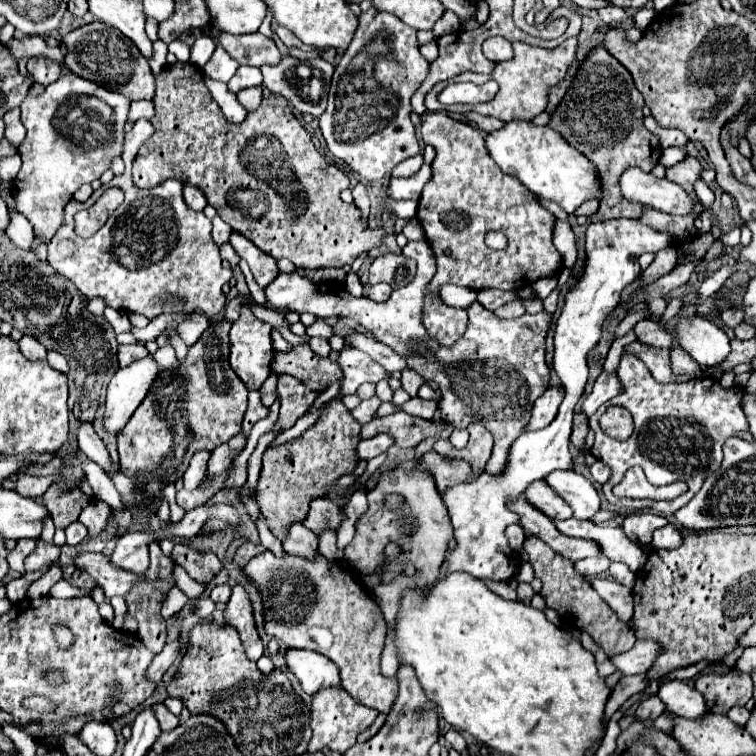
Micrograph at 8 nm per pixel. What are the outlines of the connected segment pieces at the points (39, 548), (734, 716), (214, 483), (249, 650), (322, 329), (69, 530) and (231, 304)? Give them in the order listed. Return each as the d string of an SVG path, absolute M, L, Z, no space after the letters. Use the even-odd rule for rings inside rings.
M38 539L38 545L34 549L34 553L30 553L30 557L26 557L24 567L26 571L36 571L46 563L52 563L60 557L60 547L54 543L44 543L42 539Z
M734 707L734 709L728 711L728 717L730 717L730 721L734 721L736 725L744 727L750 718L750 713L751 712L747 710L746 707Z
M226 473L216 477L216 479L212 479L212 481L208 481L208 485L204 489L194 489L194 491L182 489L182 491L178 491L178 505L184 507L184 509L194 509L194 507L206 503L214 493L218 493L218 489L222 487L224 479L226 479Z
M236 585L232 589L232 597L228 601L228 609L226 609L224 615L226 615L226 623L238 629L248 659L258 661L264 655L266 649L264 649L262 639L256 631L254 609L252 609L252 603L250 603L250 597L240 585Z
M316 319L312 325L306 327L306 335L314 337L314 335L326 335L326 337L332 337L334 335L334 329L330 325L326 325L322 319Z
M75 521L65 529L66 544L77 545L88 535L88 530L82 523Z
M234 297L234 299L230 299L228 303L226 303L226 311L224 311L224 319L226 321L230 321L230 323L234 323L238 317L240 317L240 309L242 309L242 299L240 297Z

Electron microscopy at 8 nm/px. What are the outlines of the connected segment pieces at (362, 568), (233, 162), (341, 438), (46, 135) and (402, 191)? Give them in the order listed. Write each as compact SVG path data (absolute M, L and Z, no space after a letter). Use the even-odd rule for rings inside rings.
M388 469L380 475L376 487L368 491L368 511L356 521L354 539L344 549L344 557L352 563L362 575L372 575L374 571L382 569L382 583L390 583L396 575L406 575L406 565L414 565L414 589L426 589L426 585L434 585L440 577L440 567L444 563L448 541L452 539L452 525L448 519L446 505L434 487L434 477L430 473L422 473L422 469ZM386 495L400 495L404 497L404 507L394 513L390 511L384 501ZM388 543L396 543L400 547L400 555L394 561L386 561L384 547Z
M176 63L176 65L170 65L166 67L160 75L156 75L156 95L154 95L154 117L150 119L150 123L154 125L154 135L150 137L150 141L146 141L146 145L142 145L142 149L138 151L136 161L134 161L134 185L140 187L140 189L150 189L166 179L178 179L182 183L190 183L198 189L204 191L206 199L210 205L214 205L218 211L222 211L224 207L224 221L236 231L236 233L242 233L246 235L258 249L266 251L268 255L272 255L274 259L290 259L298 269L304 267L304 269L322 269L322 267L344 267L344 265L352 265L356 257L360 257L362 253L368 253L370 249L376 249L382 245L382 239L384 239L384 231L382 229L368 229L366 223L362 223L362 213L358 207L354 205L346 205L338 195L342 189L348 189L350 181L348 181L348 175L344 175L344 171L340 171L336 165L328 163L320 153L318 149L314 147L312 143L312 137L308 135L308 131L300 125L300 121L294 117L294 113L288 109L288 107L258 107L256 111L250 111L248 119L242 123L242 125L232 125L226 121L224 113L220 111L218 103L212 99L206 83L204 83L204 75L200 73L200 69L192 63Z
M330 401L316 423L298 439L266 449L256 487L256 501L266 517L268 529L280 541L286 539L286 529L290 529L294 521L302 523L306 519L314 499L324 497L342 475L348 475L356 469L356 447L360 439L360 423L350 415L342 401Z
M64 73L56 83L48 85L46 91L40 97L26 97L24 103L20 105L22 109L22 123L28 129L26 139L20 143L18 153L22 157L22 169L12 181L14 189L14 199L16 199L16 209L26 215L26 219L34 227L34 243L30 249L36 249L42 243L50 243L50 237L62 227L64 221L64 207L76 193L76 189L82 183L92 183L94 179L100 179L100 175L110 169L112 161L122 155L122 141L124 141L124 123L128 117L130 101L114 91L108 91L96 83L90 83L82 77L68 75ZM92 129L100 129L100 137L96 147L84 149L82 143L86 139L86 133Z
M424 163L422 169L408 179L390 179L390 187L388 187L388 195L392 199L412 199L418 201L422 195L422 189L426 185L426 181L430 181L430 165Z

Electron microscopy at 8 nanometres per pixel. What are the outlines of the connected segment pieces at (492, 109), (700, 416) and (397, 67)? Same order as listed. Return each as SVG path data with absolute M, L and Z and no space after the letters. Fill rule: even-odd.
M576 37L566 39L556 49L540 49L540 47L532 47L522 41L516 41L514 57L510 61L498 63L492 73L492 79L500 85L500 91L496 93L496 97L492 101L480 103L480 105L450 105L448 107L448 105L442 105L436 97L426 97L428 111L446 111L450 115L454 115L454 113L462 115L468 111L476 111L480 115L490 115L490 117L496 117L502 121L514 121L514 119L530 121L546 109L548 89L564 79L574 57L576 57Z
M624 353L618 367L618 377L626 391L608 403L604 403L592 417L590 417L590 429L594 431L596 439L590 449L590 453L600 459L604 465L610 467L612 477L604 485L604 495L610 503L618 507L628 507L630 511L652 511L664 517L670 517L676 509L686 505L702 487L708 473L714 473L718 465L722 463L722 445L728 437L732 437L738 431L748 431L748 421L742 411L742 387L722 389L718 379L714 377L698 377L688 383L670 383L662 385L658 383L646 365L634 357L634 353ZM622 405L626 407L634 417L634 433L626 441L616 441L608 437L600 425L598 419L609 406ZM640 465L652 485L668 485L672 481L686 481L688 491L682 497L676 497L672 501L648 501L648 499L622 499L614 497L612 487L622 479L628 467Z
M374 7L362 11L356 35L336 65L328 107L318 117L330 153L368 181L382 179L400 161L420 153L410 121L410 97L428 71L430 63L420 53L416 29L386 11Z

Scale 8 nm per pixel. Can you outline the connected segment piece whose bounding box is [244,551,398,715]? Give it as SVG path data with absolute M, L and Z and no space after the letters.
M264 551L250 559L244 571L262 591L266 633L290 649L310 649L332 659L340 667L342 689L358 703L386 715L398 695L398 681L380 673L386 621L360 577L356 581L356 575L348 571L348 567L350 565L342 561L340 569L336 561L328 561L322 555L318 555L316 561L306 561L292 555L280 559Z

